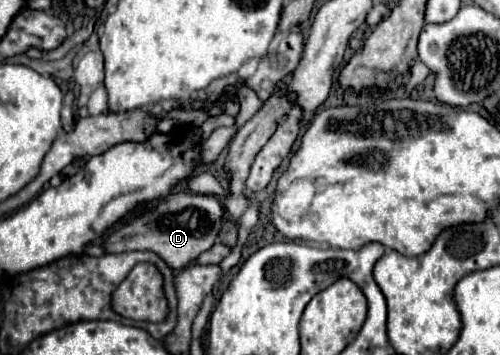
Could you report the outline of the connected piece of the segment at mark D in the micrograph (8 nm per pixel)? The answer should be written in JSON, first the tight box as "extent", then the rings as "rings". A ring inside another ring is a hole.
{"extent":[105,193,225,271],"rings":[[[187,193],[169,195],[155,209],[149,209],[143,215],[129,221],[127,225],[115,229],[105,241],[105,251],[123,253],[135,249],[149,249],[159,257],[163,257],[163,261],[169,267],[179,271],[191,265],[201,253],[205,253],[215,245],[223,229],[223,221],[225,221],[225,207],[219,203],[215,195],[187,195]]]}

